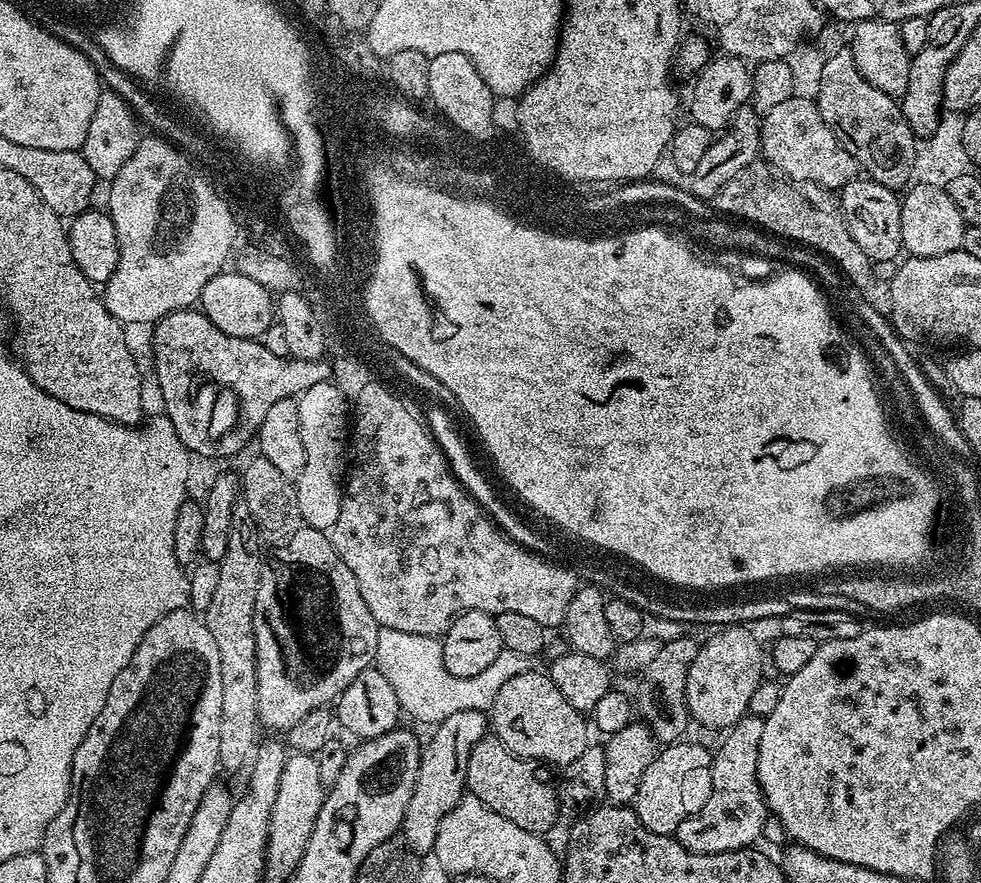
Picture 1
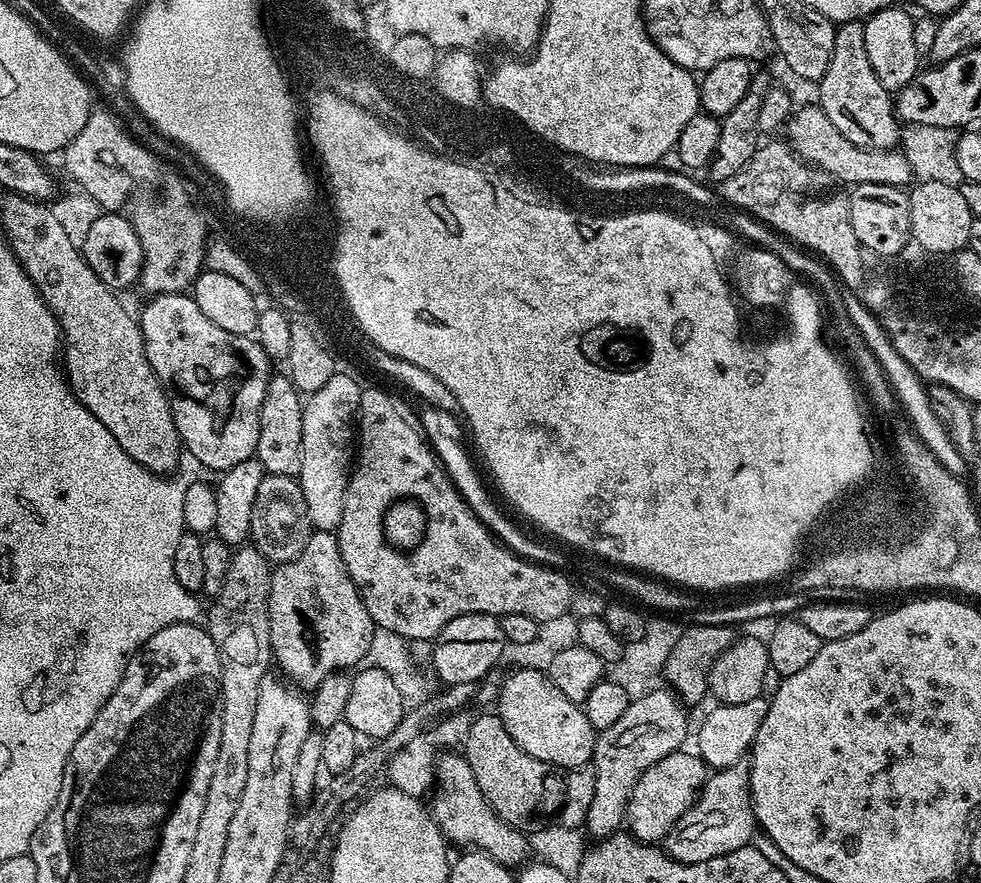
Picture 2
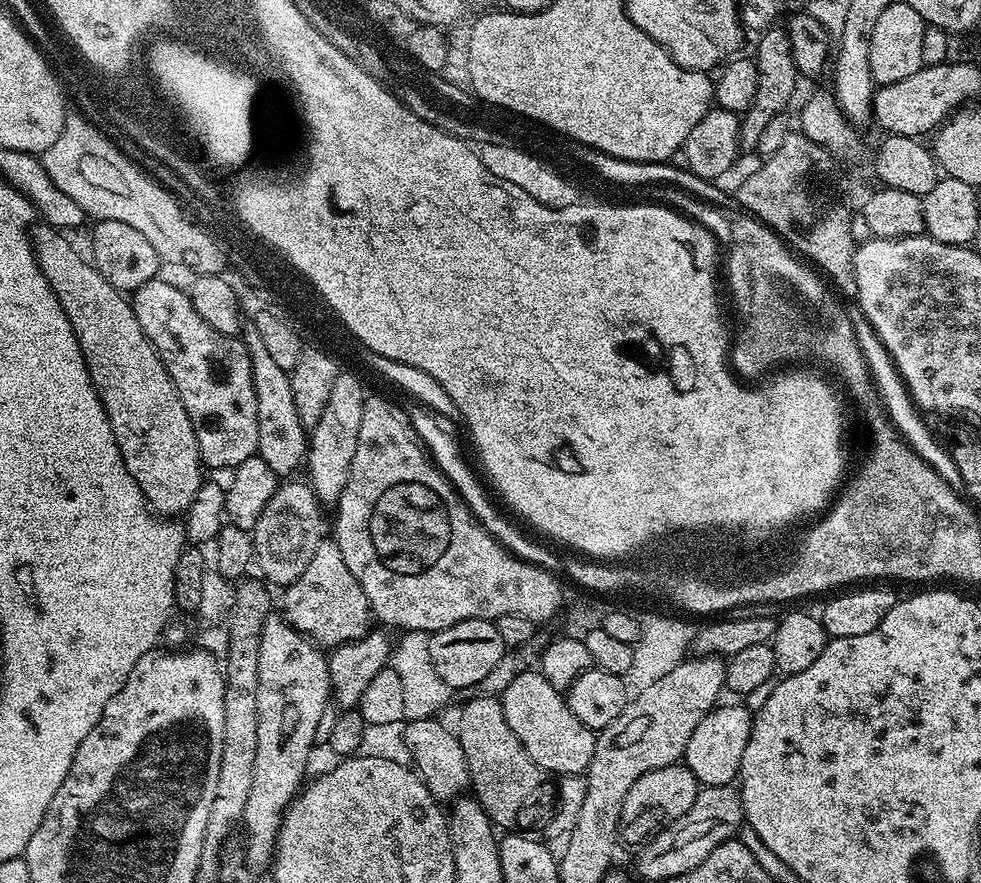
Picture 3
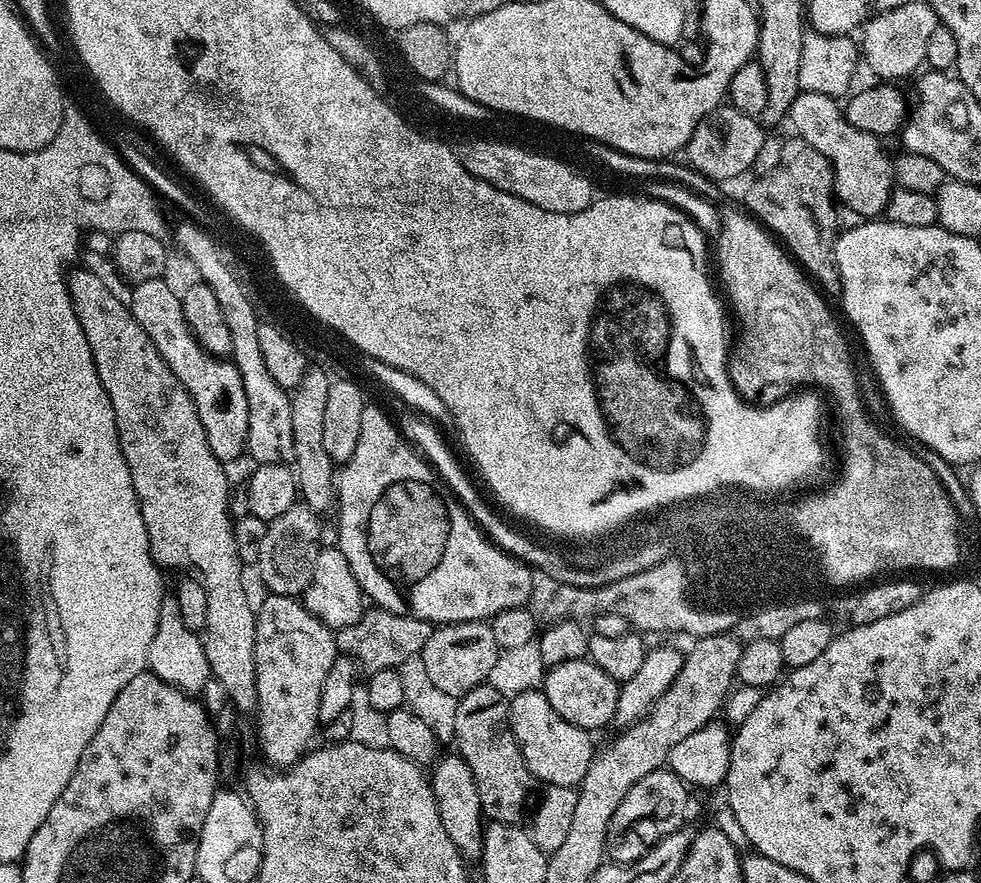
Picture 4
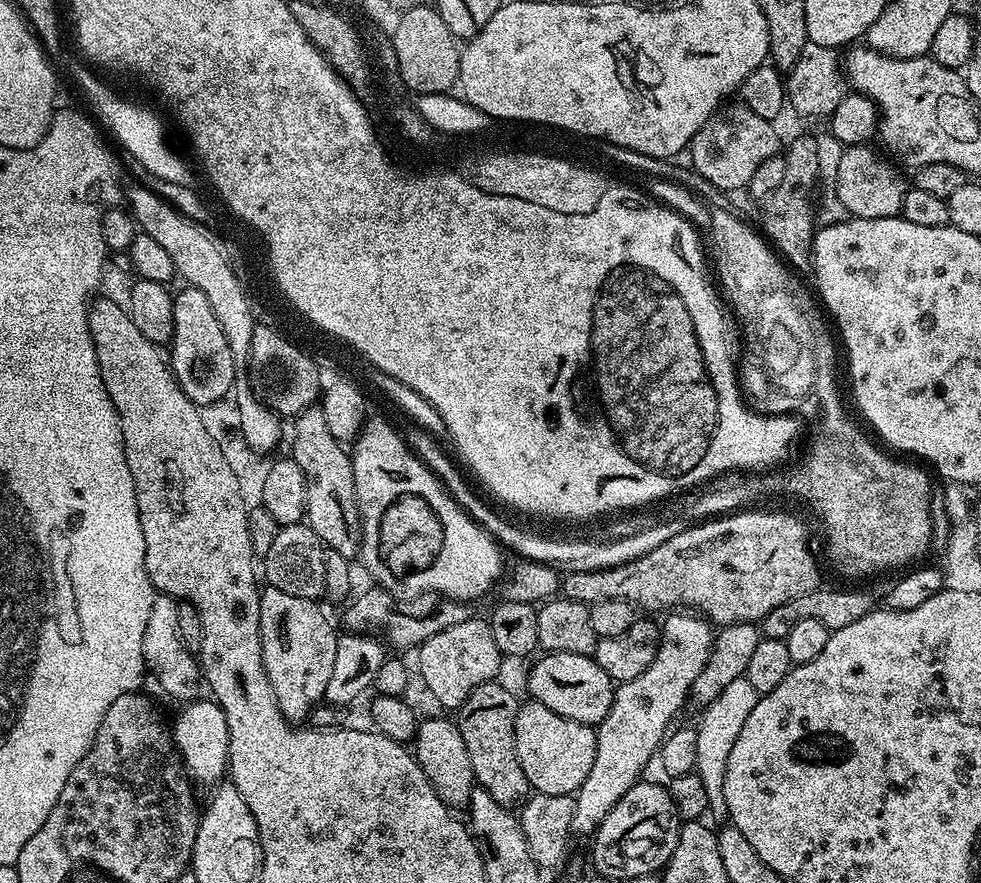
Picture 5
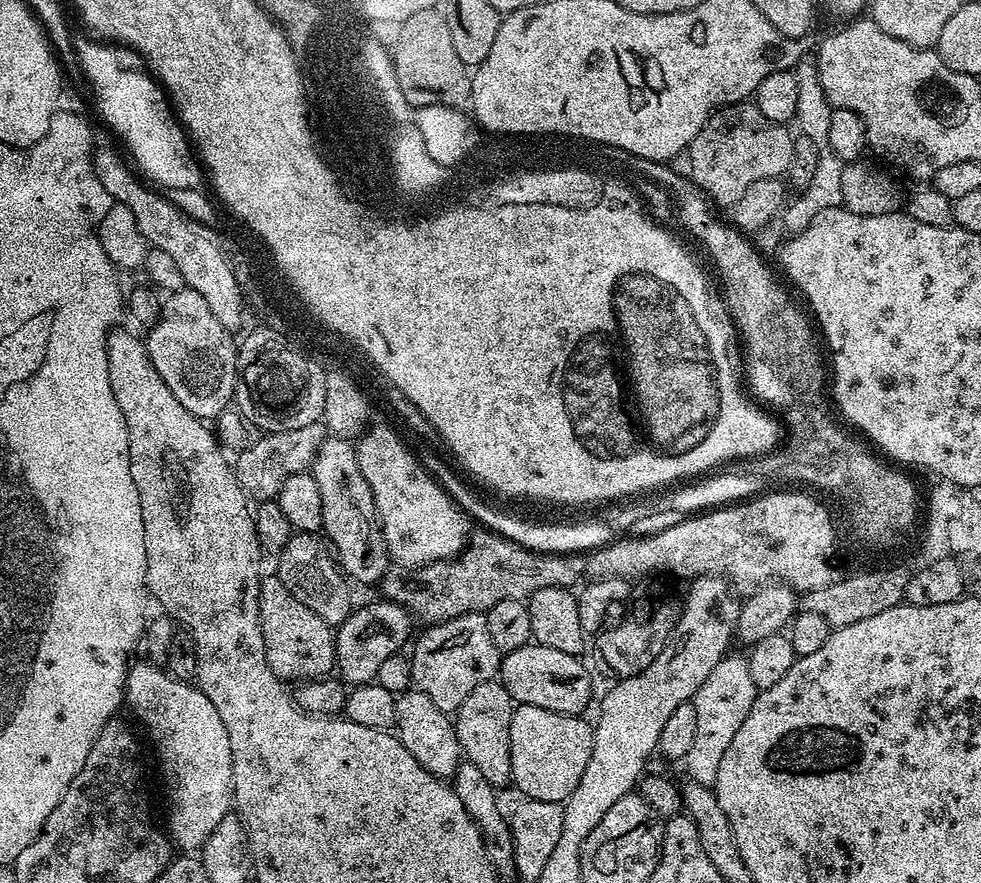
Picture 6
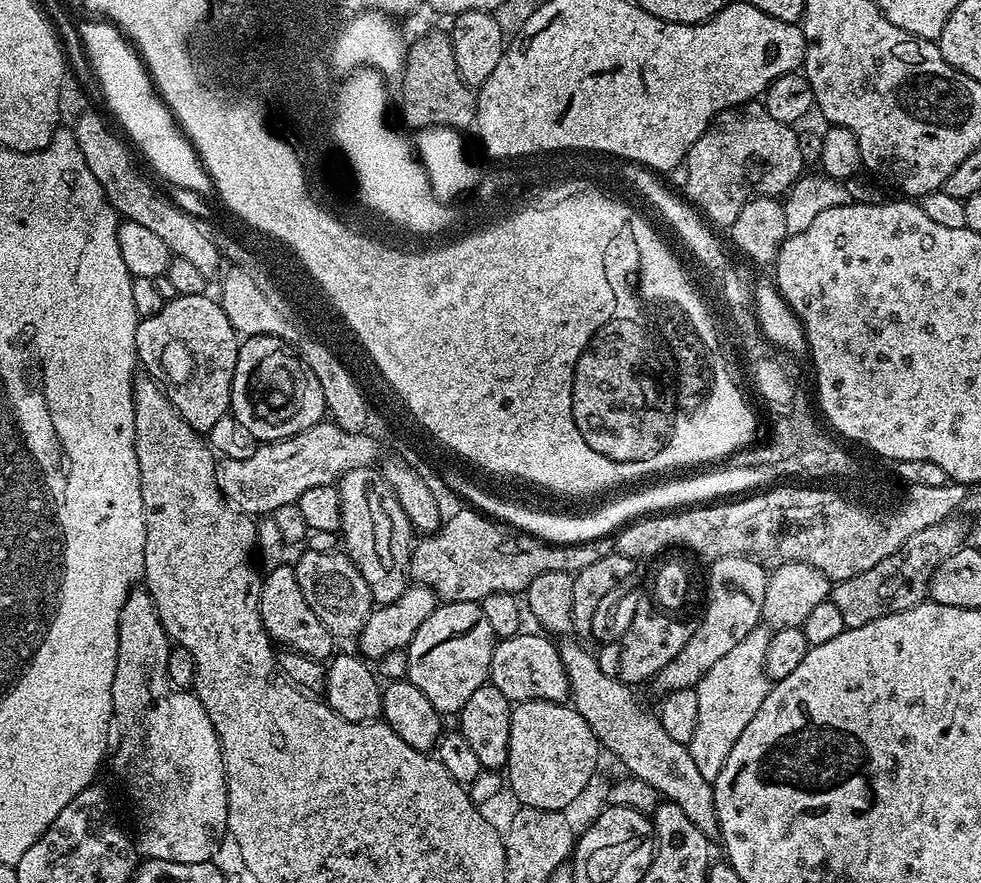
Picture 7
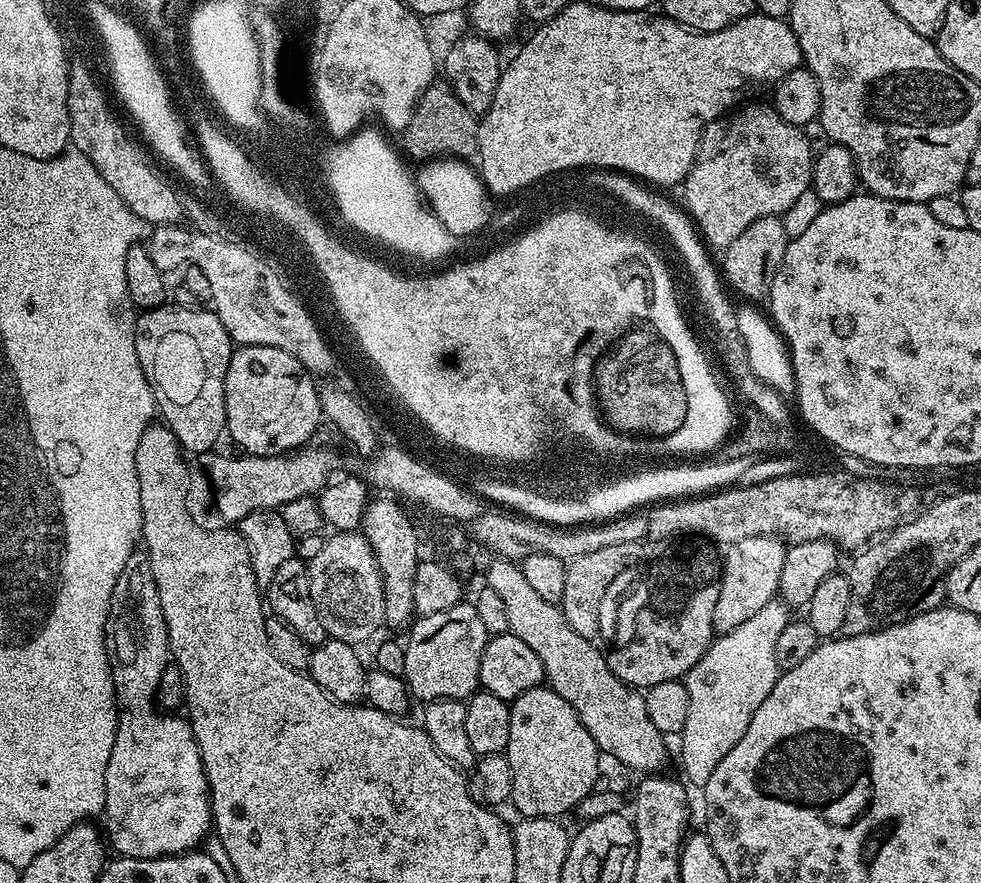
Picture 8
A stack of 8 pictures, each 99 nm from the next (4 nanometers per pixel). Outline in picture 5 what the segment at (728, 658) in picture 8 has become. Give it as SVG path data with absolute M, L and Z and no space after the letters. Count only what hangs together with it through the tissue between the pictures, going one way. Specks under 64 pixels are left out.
M744 675L730 682L721 693L709 704L703 705L700 725L694 728L696 744L696 765L694 773L706 789L708 799L707 815L717 823L723 825L729 821L726 806L724 783L726 782L726 762L730 758L730 750L734 750L734 742L738 742L738 734L742 734L742 726L746 726L746 718L750 718L750 710L754 710L758 694L754 686Z

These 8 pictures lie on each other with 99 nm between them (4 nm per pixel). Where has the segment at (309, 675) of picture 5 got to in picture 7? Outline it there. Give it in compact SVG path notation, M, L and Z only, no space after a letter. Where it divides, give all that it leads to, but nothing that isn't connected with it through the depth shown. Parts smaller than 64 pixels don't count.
M281 562L269 567L267 571L263 573L260 582L260 621L265 634L281 649L300 652L321 662L327 661L334 652L333 634L326 630L326 626L322 626L318 614L314 614L306 598L302 598L302 586L298 586L295 567L291 563Z

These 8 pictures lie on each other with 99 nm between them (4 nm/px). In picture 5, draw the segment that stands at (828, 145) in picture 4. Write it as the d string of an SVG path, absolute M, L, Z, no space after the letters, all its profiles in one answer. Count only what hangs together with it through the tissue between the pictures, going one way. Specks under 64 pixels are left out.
M867 144L849 145L840 158L835 190L849 215L855 219L877 220L899 215L908 182L903 176L905 173L897 165L881 156Z

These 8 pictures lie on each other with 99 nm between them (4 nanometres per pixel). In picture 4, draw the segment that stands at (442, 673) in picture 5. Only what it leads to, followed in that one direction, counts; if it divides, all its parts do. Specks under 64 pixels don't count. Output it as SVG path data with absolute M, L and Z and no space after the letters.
M471 620L437 627L420 651L419 658L426 666L426 674L430 674L434 686L438 686L438 690L446 690L446 694L459 698L487 681L497 653L491 623Z

